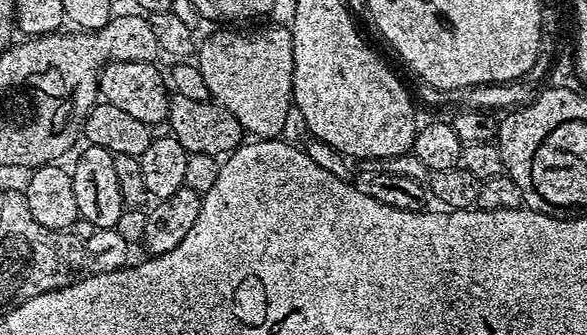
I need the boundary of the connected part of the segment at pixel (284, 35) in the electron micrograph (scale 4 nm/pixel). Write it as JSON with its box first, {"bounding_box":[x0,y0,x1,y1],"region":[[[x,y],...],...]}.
{"bounding_box":[195,25,293,139],"region":[[[267,25],[249,31],[217,31],[198,46],[195,63],[211,97],[237,115],[244,132],[257,139],[278,138],[292,105],[293,41],[290,28]]]}

